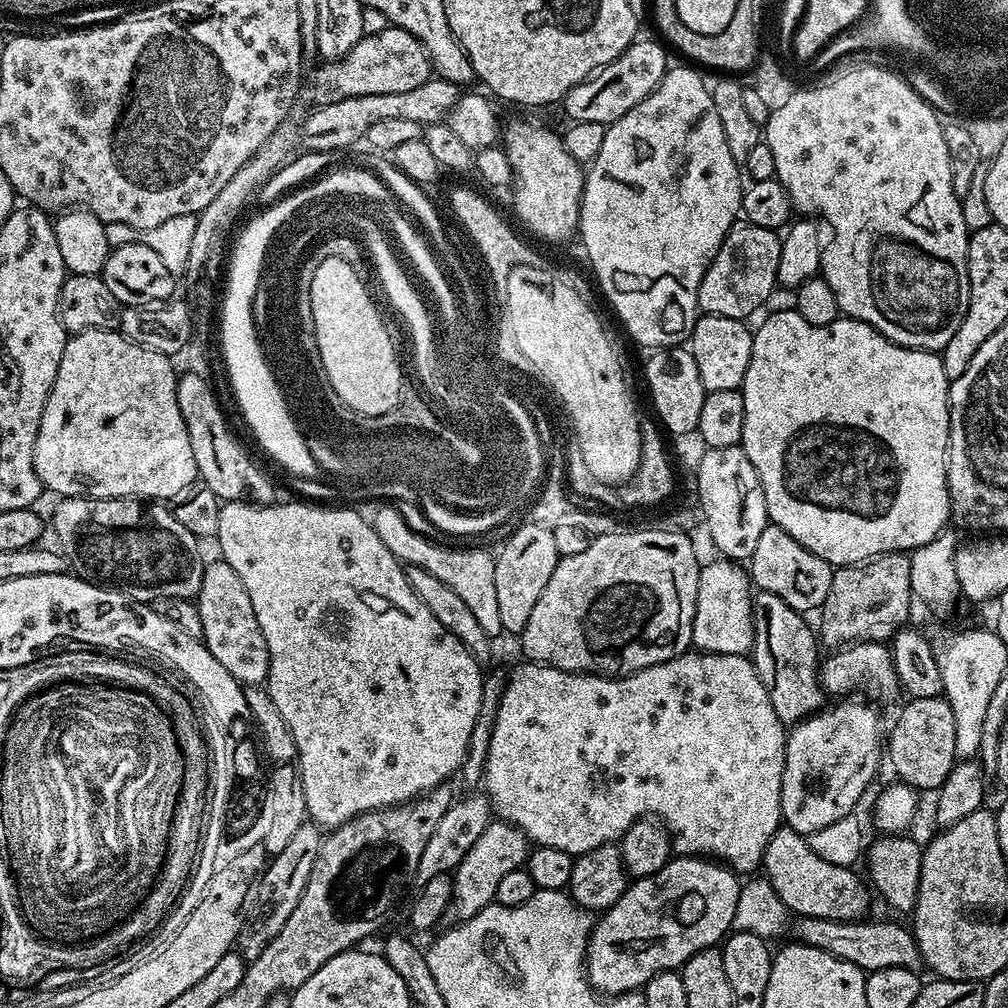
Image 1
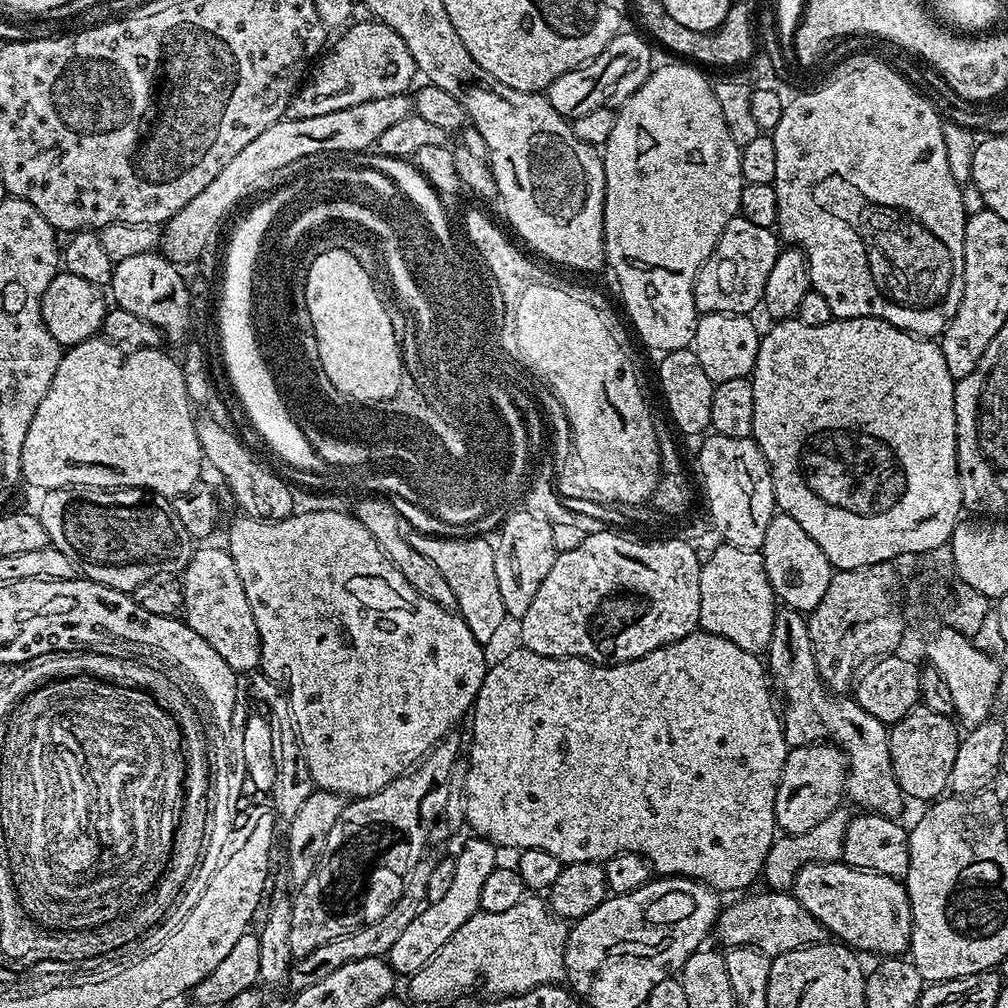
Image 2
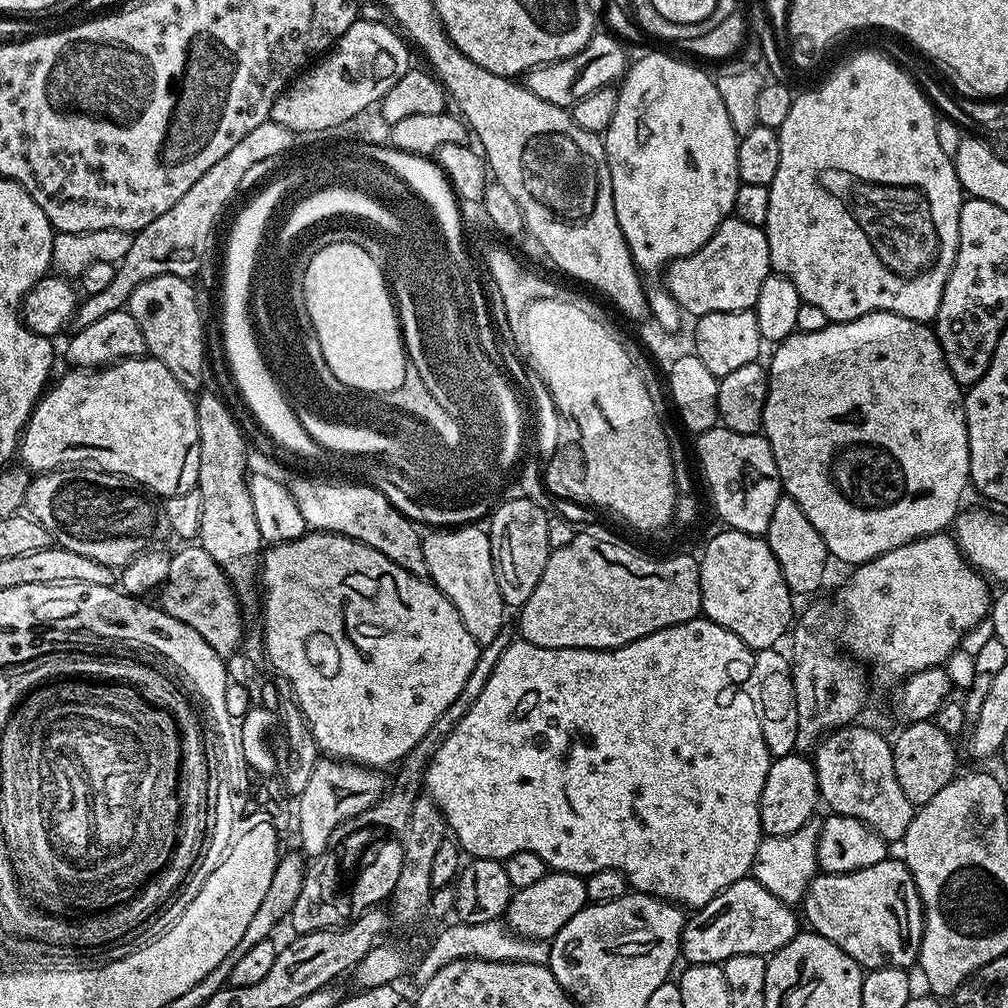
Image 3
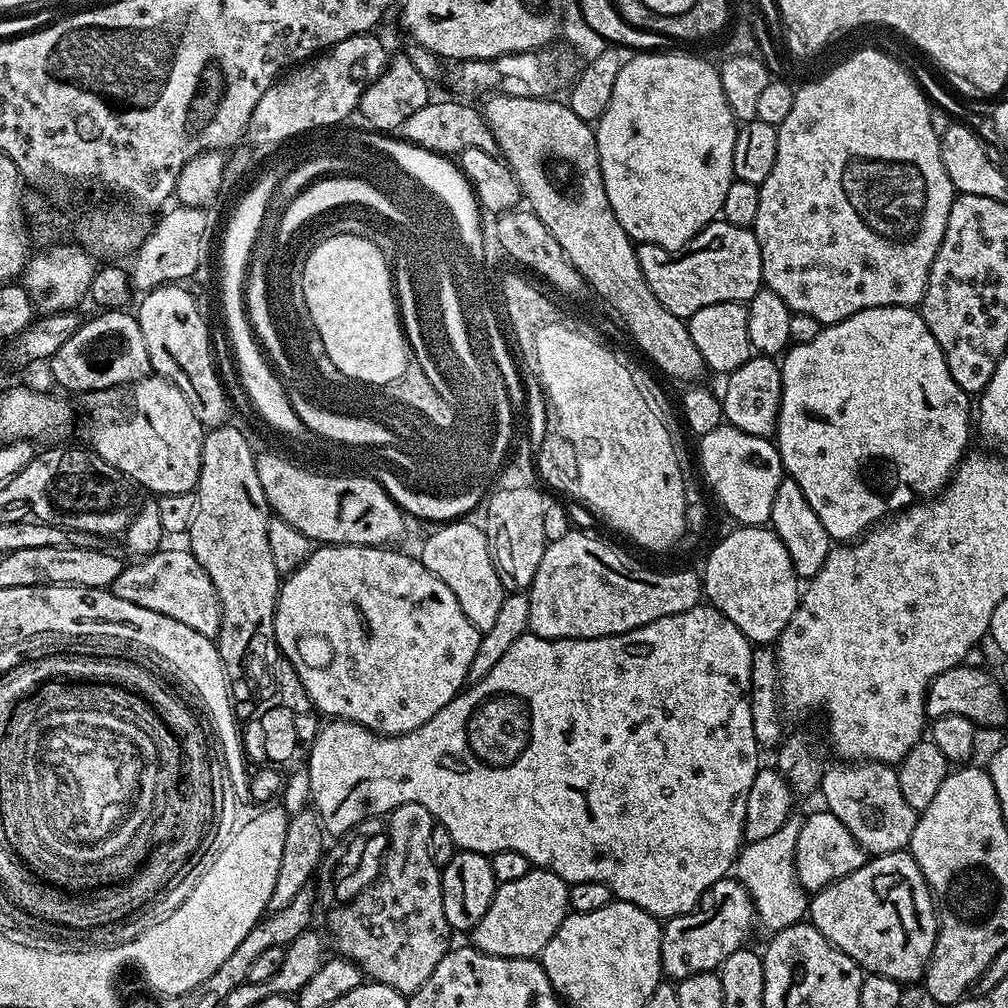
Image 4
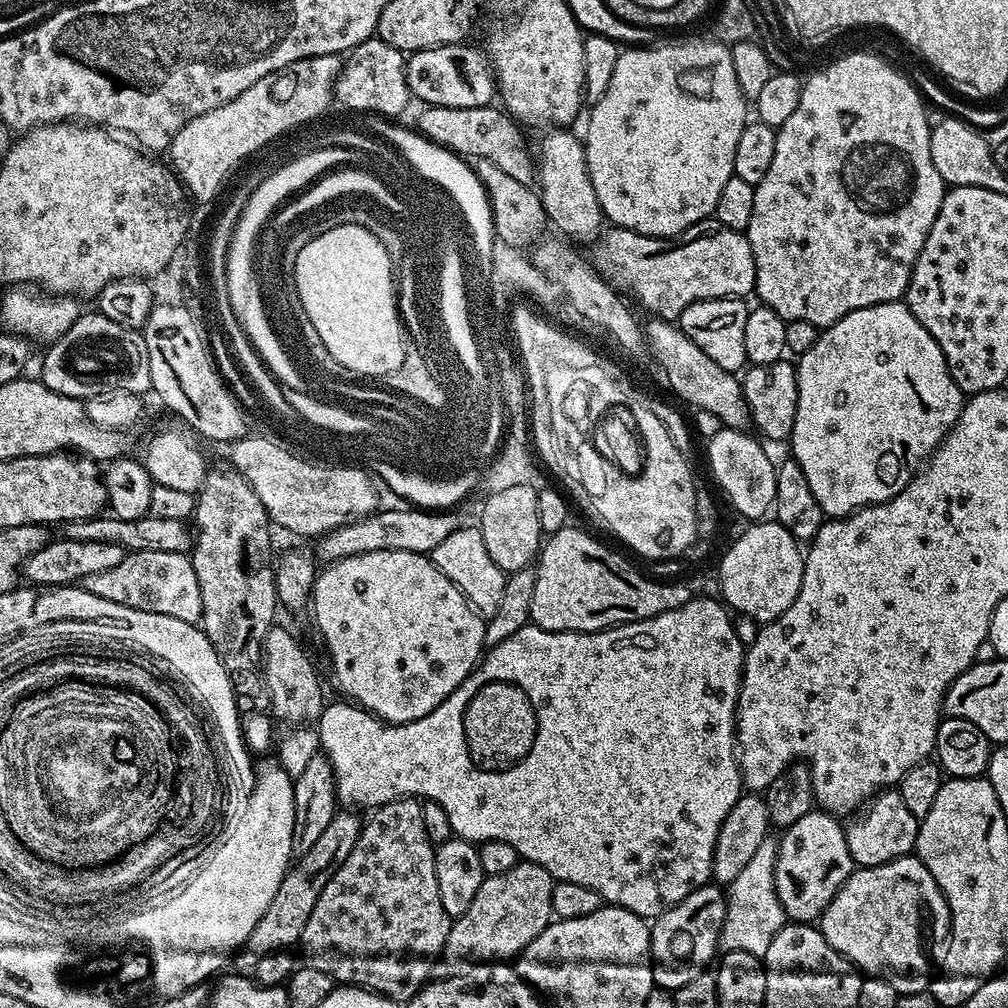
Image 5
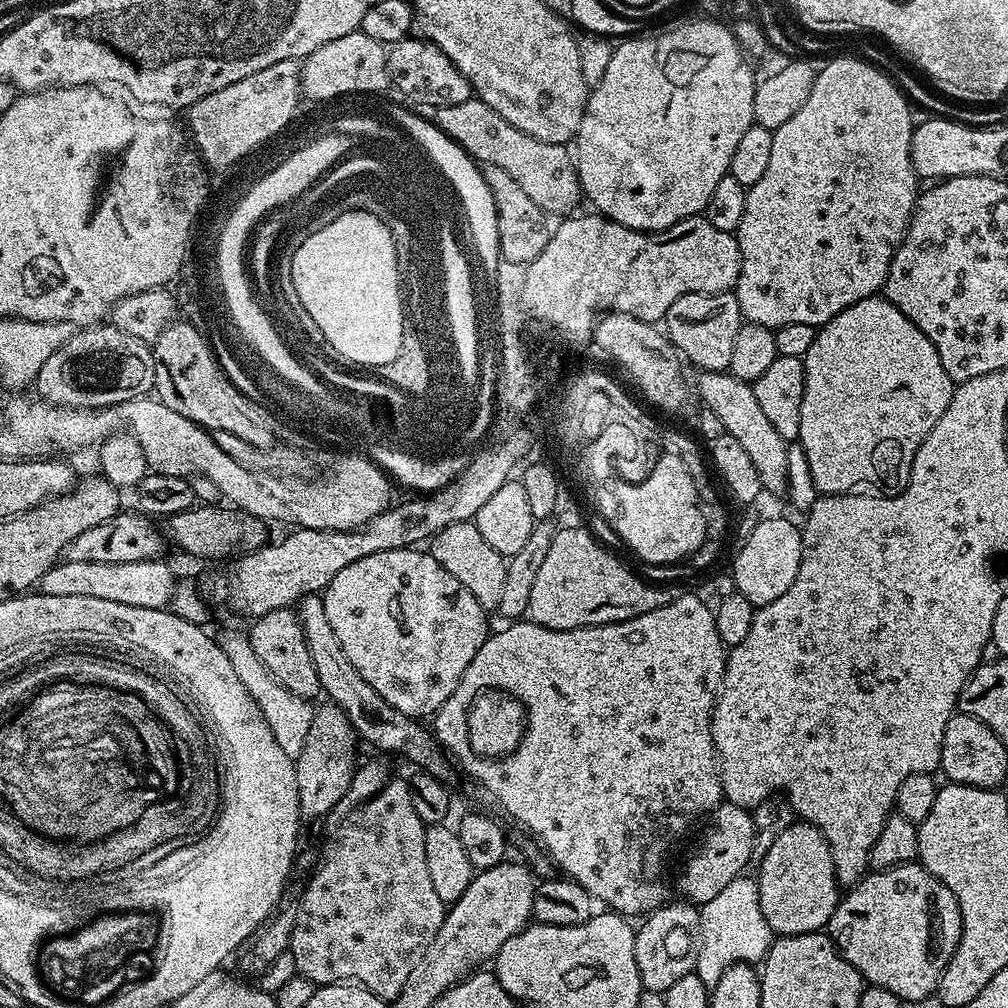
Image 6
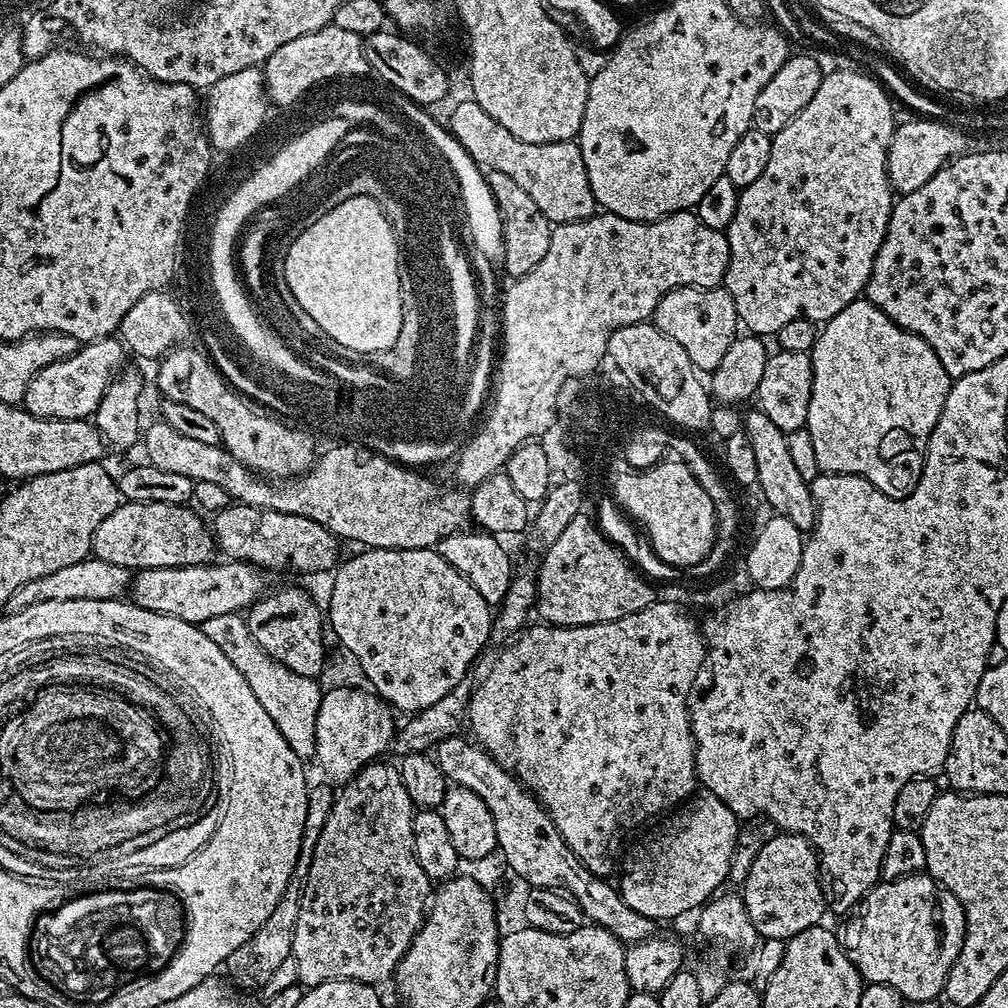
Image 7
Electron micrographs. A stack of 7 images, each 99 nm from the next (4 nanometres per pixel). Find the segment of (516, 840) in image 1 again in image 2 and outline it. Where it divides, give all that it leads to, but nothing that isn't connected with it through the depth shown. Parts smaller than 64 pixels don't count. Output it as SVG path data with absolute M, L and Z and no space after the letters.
M471 839L461 846L460 853L455 853L454 879L450 881L446 895L439 902L425 903L418 918L414 918L414 922L410 922L410 926L406 926L406 931L400 935L398 942L394 942L394 946L388 951L386 959L392 965L393 972L401 977L410 978L418 970L422 970L422 966L426 966L430 962L430 958L434 958L434 954L438 954L438 950L442 950L442 946L446 946L446 942L450 942L450 937L480 911L482 885L498 866L498 860L496 860L498 848L490 840Z

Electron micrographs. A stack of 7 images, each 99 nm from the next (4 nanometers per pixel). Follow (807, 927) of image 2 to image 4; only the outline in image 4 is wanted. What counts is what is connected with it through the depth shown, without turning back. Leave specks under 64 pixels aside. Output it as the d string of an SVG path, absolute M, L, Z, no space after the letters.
M725 878L714 882L714 886L710 886L710 890L706 890L704 897L696 903L695 910L675 916L673 920L663 925L660 933L660 967L663 975L679 982L694 974L717 971L720 964L726 962L726 958L730 958L730 954L734 954L749 943L748 935L752 932L752 924L754 928L752 899L748 897L748 891L743 888L740 881Z

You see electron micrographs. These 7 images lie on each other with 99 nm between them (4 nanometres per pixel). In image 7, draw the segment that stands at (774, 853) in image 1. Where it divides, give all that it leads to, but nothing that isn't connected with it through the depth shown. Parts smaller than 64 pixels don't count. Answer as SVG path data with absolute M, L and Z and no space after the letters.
M917 874L915 876L903 876L897 880L884 880L876 884L865 894L863 900L860 901L858 912L861 912L861 916L849 926L848 933L843 933L842 943L844 953L850 958L852 965L860 971L861 977L870 984L894 986L894 990L898 990L898 994L902 994L905 1000L936 1000L943 993L944 983L950 974L950 966L954 966L954 962L964 945L966 918L964 917L962 906L958 902L958 898L954 898L954 894L950 894L950 890L946 890L941 884L937 884L931 876Z

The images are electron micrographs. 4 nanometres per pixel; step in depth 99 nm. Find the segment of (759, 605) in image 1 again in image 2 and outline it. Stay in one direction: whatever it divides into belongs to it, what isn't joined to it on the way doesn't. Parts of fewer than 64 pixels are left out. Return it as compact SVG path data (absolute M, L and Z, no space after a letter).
M781 607L774 618L774 630L770 634L770 646L766 653L766 668L770 673L773 685L780 687L784 695L784 708L782 704L782 723L784 737L789 746L802 744L815 744L817 742L831 741L846 757L846 775L844 778L844 790L847 799L861 804L861 809L878 816L899 817L900 811L906 805L906 797L900 791L898 782L894 778L894 770L890 762L890 746L888 745L889 725L883 724L874 714L862 710L855 699L844 694L830 692L820 680L820 675L814 662L814 650L810 646L810 634L808 633L807 619L793 608Z

